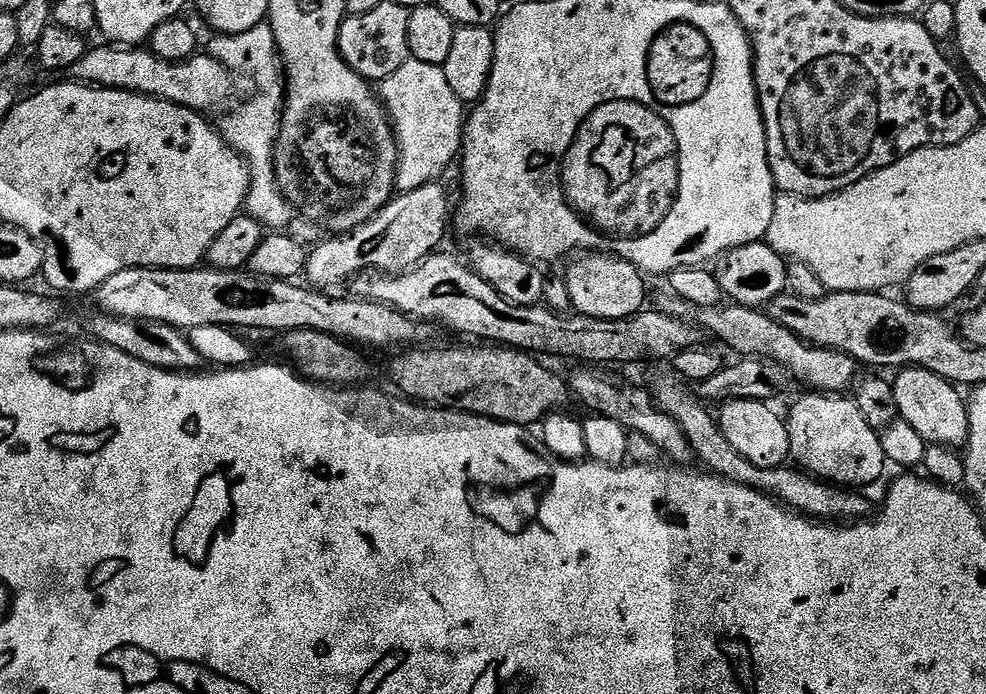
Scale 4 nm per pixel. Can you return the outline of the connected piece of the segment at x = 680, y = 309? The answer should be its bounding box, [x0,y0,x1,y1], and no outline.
[658,294,858,394]

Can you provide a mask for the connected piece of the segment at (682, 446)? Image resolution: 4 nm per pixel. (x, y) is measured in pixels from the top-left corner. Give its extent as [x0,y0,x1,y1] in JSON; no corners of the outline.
[570,366,694,466]

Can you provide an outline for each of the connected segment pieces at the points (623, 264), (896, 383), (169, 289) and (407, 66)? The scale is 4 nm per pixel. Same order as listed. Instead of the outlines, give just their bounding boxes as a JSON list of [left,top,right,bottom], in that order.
[[563,250,645,320],[891,367,968,446],[94,266,428,350],[378,58,466,192]]

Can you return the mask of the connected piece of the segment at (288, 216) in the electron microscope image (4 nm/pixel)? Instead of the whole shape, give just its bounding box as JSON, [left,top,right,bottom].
[206,22,298,230]

